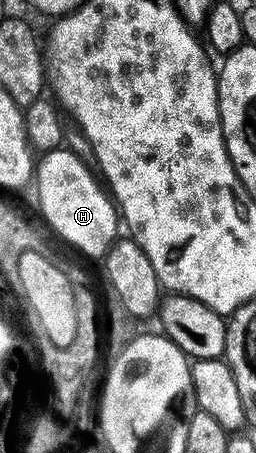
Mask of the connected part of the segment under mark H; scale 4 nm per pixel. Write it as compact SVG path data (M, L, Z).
M67 148L43 153L34 166L34 187L49 226L80 251L100 258L116 240L120 218L113 199L97 182L83 160Z

